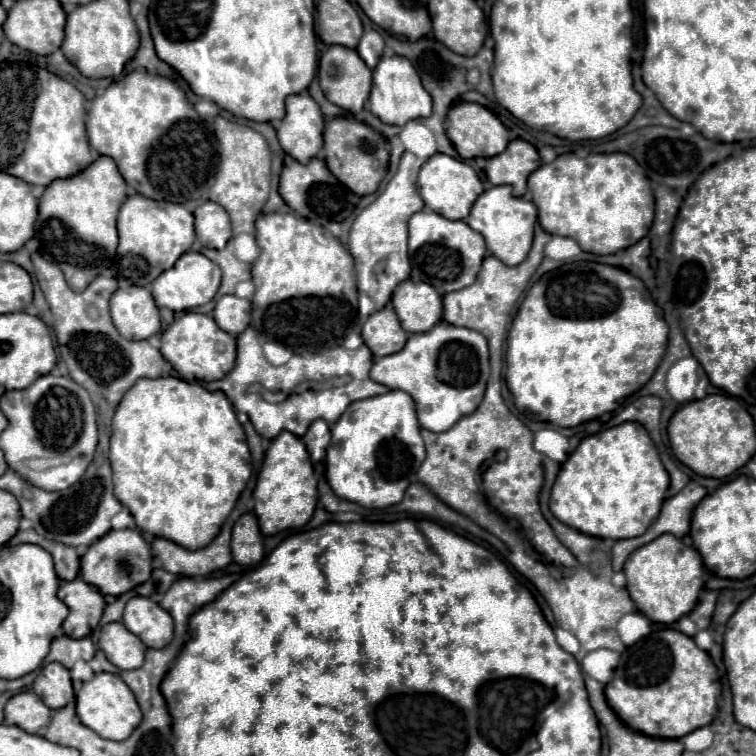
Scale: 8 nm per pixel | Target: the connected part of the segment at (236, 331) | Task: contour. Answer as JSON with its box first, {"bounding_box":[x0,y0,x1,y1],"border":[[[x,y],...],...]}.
{"bounding_box":[212,295,252,335],"border":[[[222,295],[212,311],[214,321],[230,335],[240,335],[250,323],[252,303],[236,295]]]}

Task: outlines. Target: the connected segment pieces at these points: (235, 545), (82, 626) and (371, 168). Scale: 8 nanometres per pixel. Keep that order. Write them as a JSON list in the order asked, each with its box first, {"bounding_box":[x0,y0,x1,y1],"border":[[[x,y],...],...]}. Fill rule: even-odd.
[{"bounding_box":[232,513,264,567],"border":[[[244,513],[232,529],[232,555],[234,561],[246,567],[254,567],[264,559],[262,533],[254,513]]]},{"bounding_box":[58,577,106,639],"border":[[[76,577],[72,581],[62,581],[58,597],[68,605],[70,615],[66,617],[62,629],[68,637],[82,639],[92,633],[92,629],[100,623],[106,601],[98,587],[84,583],[84,579]]]},{"bounding_box":[324,117,390,195],"border":[[[336,117],[326,125],[324,153],[332,175],[336,175],[336,179],[340,179],[356,195],[368,195],[378,189],[390,157],[386,139],[370,125],[350,117]]]}]

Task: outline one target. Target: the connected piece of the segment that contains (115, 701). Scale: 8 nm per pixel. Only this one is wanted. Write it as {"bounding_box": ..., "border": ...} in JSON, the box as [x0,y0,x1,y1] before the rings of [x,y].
{"bounding_box":[76,673,142,741],"border":[[[96,673],[90,681],[82,685],[76,695],[76,713],[86,727],[96,731],[100,737],[112,741],[128,739],[142,721],[142,711],[134,699],[134,693],[120,679],[120,675],[114,673]]]}

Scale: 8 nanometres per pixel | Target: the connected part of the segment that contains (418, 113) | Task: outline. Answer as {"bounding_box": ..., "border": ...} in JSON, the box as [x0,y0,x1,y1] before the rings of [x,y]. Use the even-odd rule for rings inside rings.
{"bounding_box":[368,55,432,125],"border":[[[392,55],[392,57],[382,57],[380,63],[372,71],[374,83],[368,99],[368,109],[380,117],[388,125],[404,125],[412,119],[422,119],[430,117],[432,113],[432,99],[428,91],[422,87],[422,81],[412,67],[412,63],[406,57]]]}

